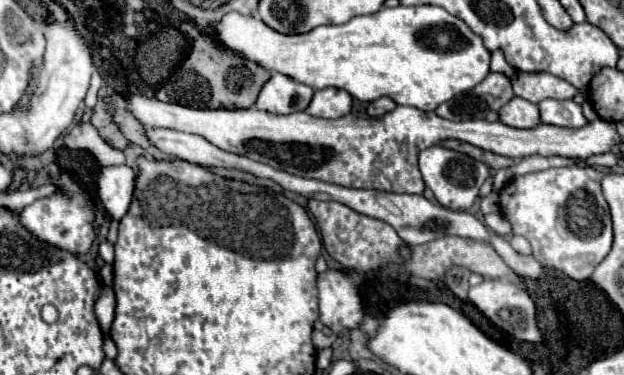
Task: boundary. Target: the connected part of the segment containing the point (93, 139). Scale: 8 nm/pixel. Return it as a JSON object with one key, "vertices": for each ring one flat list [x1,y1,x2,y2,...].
{"vertices":[[77,123,73,129,69,129,63,135,63,145,67,149,83,149,83,151,87,151,101,167,125,163,123,153,119,149,111,147,91,123]]}

